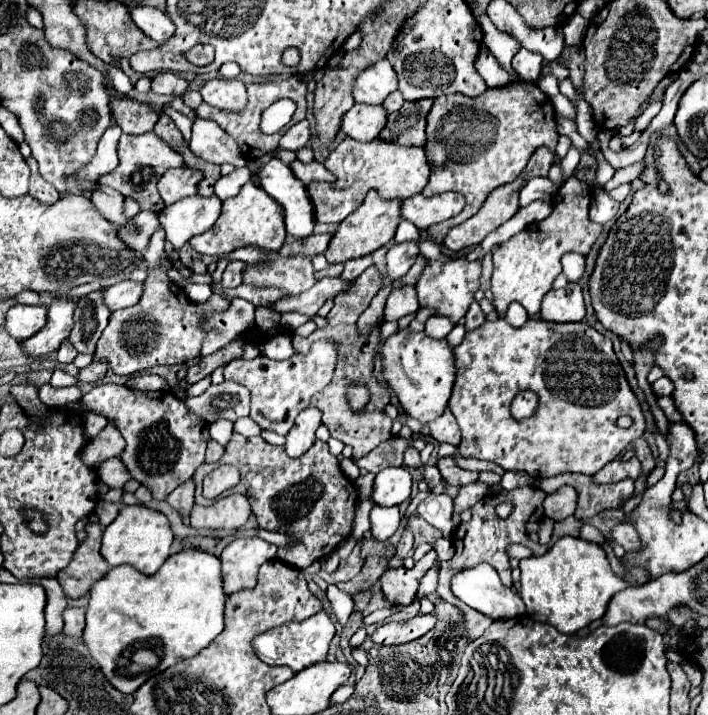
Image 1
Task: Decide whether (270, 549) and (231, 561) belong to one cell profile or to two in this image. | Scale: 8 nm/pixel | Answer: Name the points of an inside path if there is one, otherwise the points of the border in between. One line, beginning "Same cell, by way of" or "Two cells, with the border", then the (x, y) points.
Same cell, by way of (252, 557)

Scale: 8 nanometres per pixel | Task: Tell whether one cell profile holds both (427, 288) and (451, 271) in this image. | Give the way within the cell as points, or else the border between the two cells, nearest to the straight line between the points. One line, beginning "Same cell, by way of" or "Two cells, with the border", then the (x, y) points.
Same cell, by way of (440, 282)

